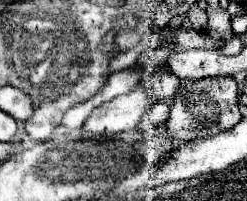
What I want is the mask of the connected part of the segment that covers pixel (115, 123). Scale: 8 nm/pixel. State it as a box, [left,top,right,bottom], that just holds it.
[82,83,148,137]

